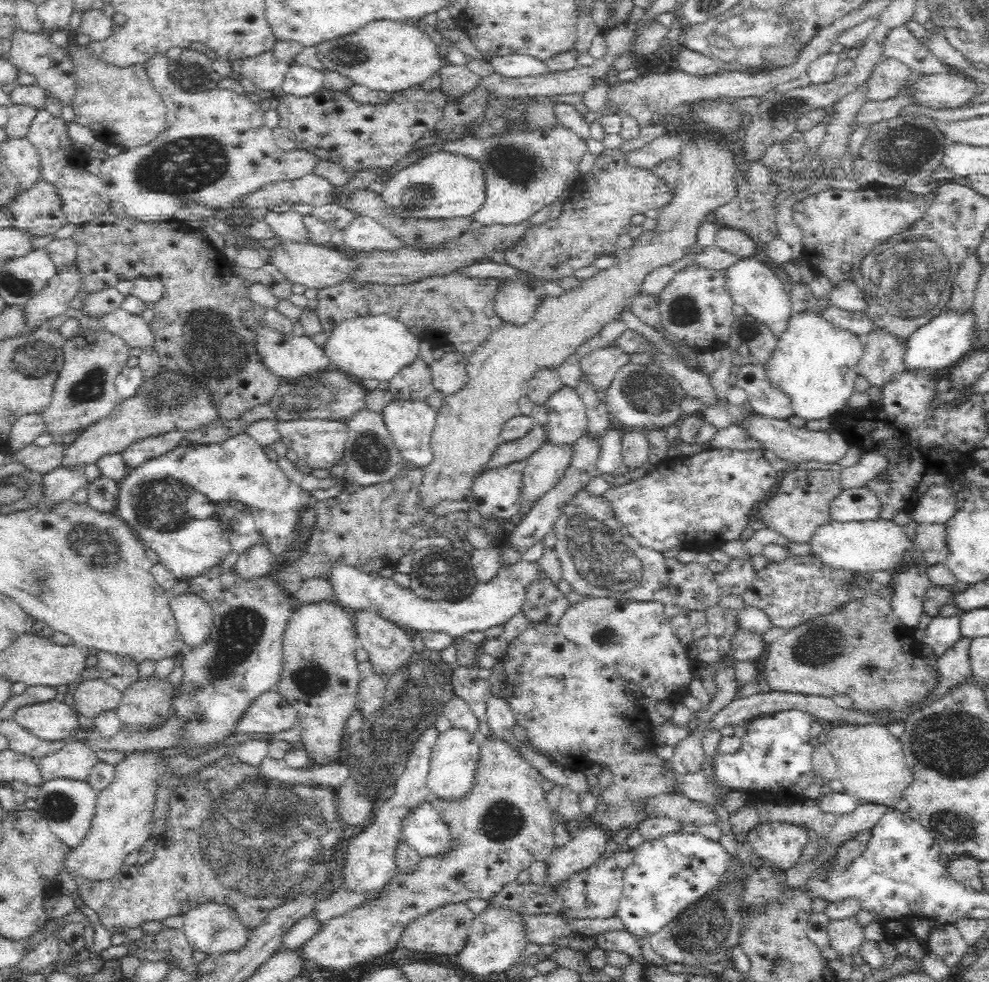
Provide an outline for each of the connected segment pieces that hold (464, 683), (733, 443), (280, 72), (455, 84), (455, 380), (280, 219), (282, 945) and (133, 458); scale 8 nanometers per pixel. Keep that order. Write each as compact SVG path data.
M479 666L472 668L460 667L453 674L453 688L456 696L463 698L479 718L479 737L482 737L489 728L484 715L484 698L490 693L486 679L478 677Z
M730 423L726 428L720 428L707 443L710 449L736 449L739 451L756 451L767 454L764 440L749 434L748 429Z
M272 51L263 52L241 64L241 75L262 90L274 92L283 85L289 63L279 61Z
M448 64L439 72L439 78L439 89L446 95L446 102L450 102L475 93L484 76L470 70L468 65Z
M455 351L446 353L429 366L433 391L440 392L444 397L459 392L466 383L466 360Z
M268 209L262 220L282 241L306 242L302 215L297 211L274 212Z
M312 910L310 914L298 918L290 928L286 928L286 932L280 936L281 940L275 953L298 952L311 936L318 934L323 929L323 926L324 920L317 917L317 910Z
M184 431L167 432L155 437L146 437L130 444L122 450L121 455L128 472L136 470L144 462L166 454L169 450L180 446L185 437Z

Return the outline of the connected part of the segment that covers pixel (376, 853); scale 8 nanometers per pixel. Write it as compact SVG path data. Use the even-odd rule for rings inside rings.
M432 725L414 745L412 756L408 758L405 769L394 784L394 795L390 799L386 799L378 814L374 815L367 824L366 830L348 843L345 854L346 865L343 871L344 885L350 889L356 889L356 891L382 890L400 874L396 862L396 852L398 852L400 844L406 842L404 839L406 822L432 796L431 790L427 787L427 776L430 752L436 742L436 736L438 736L438 732L435 725Z

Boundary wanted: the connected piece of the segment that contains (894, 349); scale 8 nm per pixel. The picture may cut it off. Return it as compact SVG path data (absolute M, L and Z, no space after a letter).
M876 329L865 341L864 355L858 362L856 374L870 383L870 387L878 386L884 390L896 375L905 372L905 341Z

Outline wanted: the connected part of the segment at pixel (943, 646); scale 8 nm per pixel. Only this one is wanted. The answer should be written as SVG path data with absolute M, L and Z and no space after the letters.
M936 615L925 629L924 643L930 652L936 656L944 654L957 640L960 640L959 615L948 618Z

